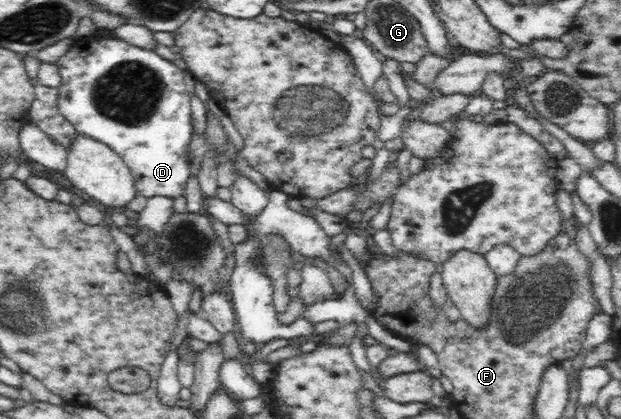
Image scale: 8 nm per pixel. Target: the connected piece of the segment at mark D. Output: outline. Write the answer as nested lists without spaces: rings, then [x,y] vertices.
[[[99,34],[76,39],[56,65],[61,75],[61,84],[57,87],[59,113],[75,127],[76,133],[97,140],[115,151],[133,174],[136,191],[145,198],[177,198],[184,195],[191,177],[189,144],[193,125],[183,71],[155,51],[136,47],[114,34],[113,37]]]

